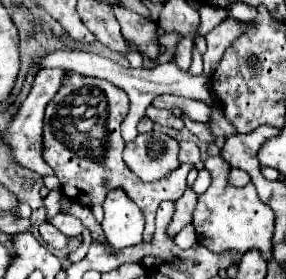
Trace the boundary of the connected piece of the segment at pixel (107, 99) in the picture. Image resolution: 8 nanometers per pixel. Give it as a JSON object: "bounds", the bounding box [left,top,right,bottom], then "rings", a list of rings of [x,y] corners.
{"bounds":[42,73,194,243],"rings":[[[70,73],[64,79],[60,91],[46,107],[42,153],[44,161],[56,171],[64,195],[86,207],[102,203],[110,189],[122,187],[146,217],[144,241],[148,243],[154,237],[154,219],[158,205],[164,199],[176,201],[182,197],[184,189],[188,187],[186,175],[194,167],[190,163],[182,163],[164,181],[156,183],[140,181],[122,161],[124,141],[120,137],[120,123],[128,115],[128,107],[130,107],[128,95],[110,81]]]}

